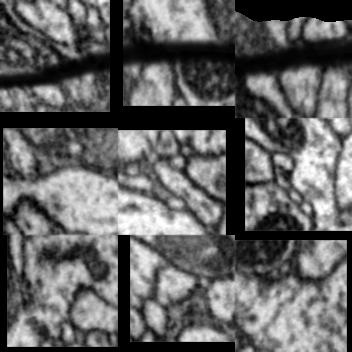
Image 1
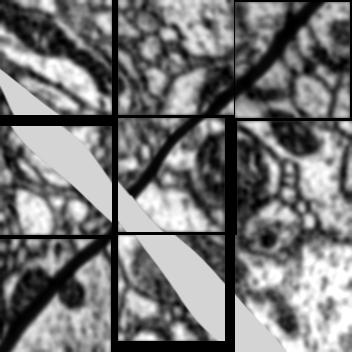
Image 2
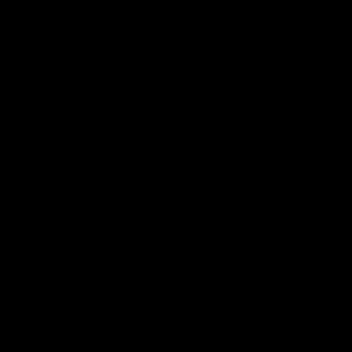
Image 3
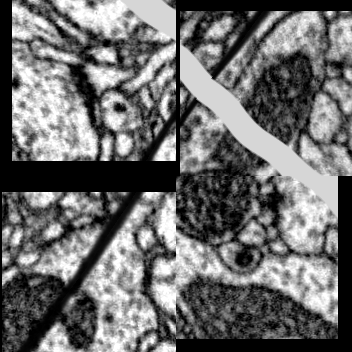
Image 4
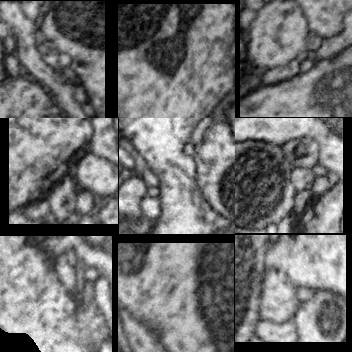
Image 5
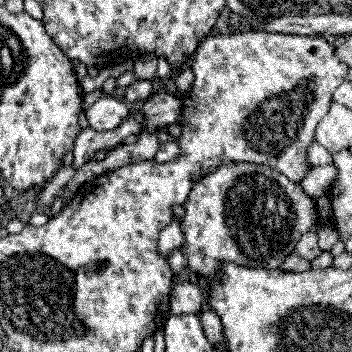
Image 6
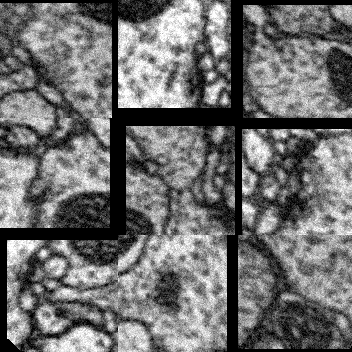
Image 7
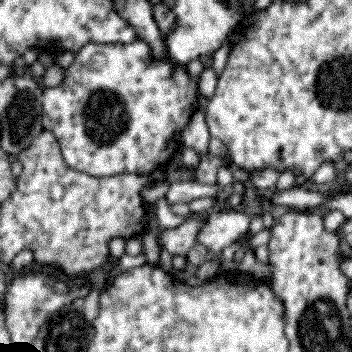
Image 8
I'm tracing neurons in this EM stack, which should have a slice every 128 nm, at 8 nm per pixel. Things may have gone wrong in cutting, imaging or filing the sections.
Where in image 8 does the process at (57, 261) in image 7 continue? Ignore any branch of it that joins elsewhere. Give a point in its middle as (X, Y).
(52, 75)

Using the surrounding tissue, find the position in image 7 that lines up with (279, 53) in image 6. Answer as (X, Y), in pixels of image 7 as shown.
(245, 321)

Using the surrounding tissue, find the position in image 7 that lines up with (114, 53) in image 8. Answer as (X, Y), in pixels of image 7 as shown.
(35, 195)

